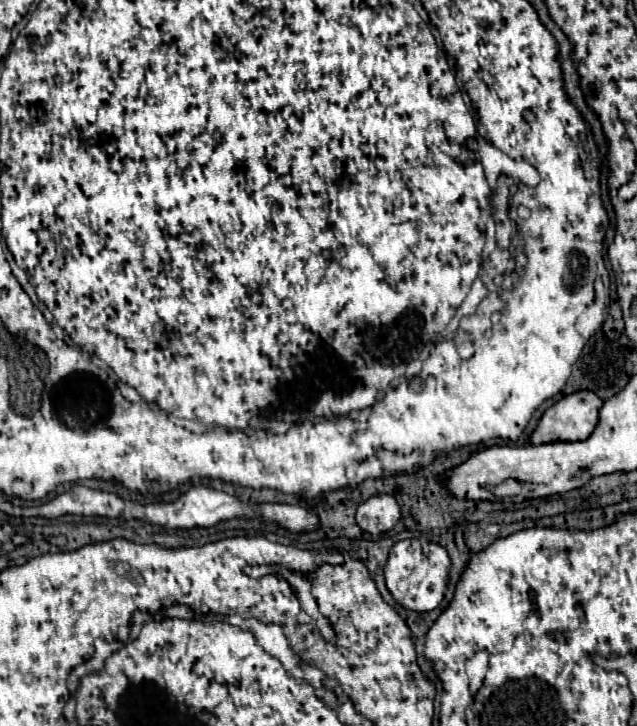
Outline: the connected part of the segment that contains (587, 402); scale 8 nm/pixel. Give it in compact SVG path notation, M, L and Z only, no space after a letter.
M589 390L563 396L559 402L545 410L537 430L531 436L531 442L549 444L587 440L599 422L601 406L603 400Z

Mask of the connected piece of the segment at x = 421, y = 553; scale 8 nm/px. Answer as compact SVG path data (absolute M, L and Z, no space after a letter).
M409 538L397 542L391 548L383 572L385 572L387 590L403 608L413 612L431 612L441 604L447 592L449 568L451 568L451 558L443 546L429 542L425 538Z

